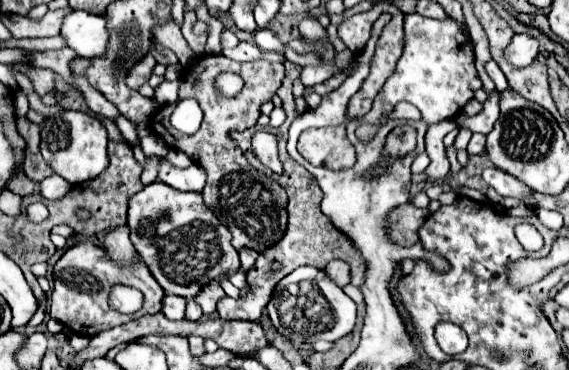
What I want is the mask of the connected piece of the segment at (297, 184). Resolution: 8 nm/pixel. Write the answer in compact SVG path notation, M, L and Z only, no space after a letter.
M284 62L286 66L286 76L282 80L282 86L278 88L278 96L282 98L284 110L286 110L286 122L276 128L270 130L276 138L278 138L278 150L280 150L280 160L284 166L284 172L278 176L280 186L284 186L286 194L288 194L288 226L284 236L276 242L276 246L270 246L270 250L260 252L260 256L254 262L254 268L250 270L250 292L248 296L240 298L240 300L232 300L232 298L222 298L218 302L218 314L222 320L258 320L264 304L270 302L270 296L276 288L276 284L290 274L292 270L296 270L298 266L314 266L314 268L324 268L330 260L344 260L350 266L350 284L360 286L364 280L364 262L360 260L360 256L356 254L356 250L352 248L350 240L342 234L338 234L338 230L332 228L332 224L328 222L328 218L320 212L320 200L322 200L322 190L318 188L316 178L312 178L312 174L302 168L298 162L294 162L288 152L286 152L286 142L282 140L282 136L288 136L288 126L290 122L298 116L296 106L294 106L294 96L292 96L292 82L300 76L300 66L292 64L292 62Z

